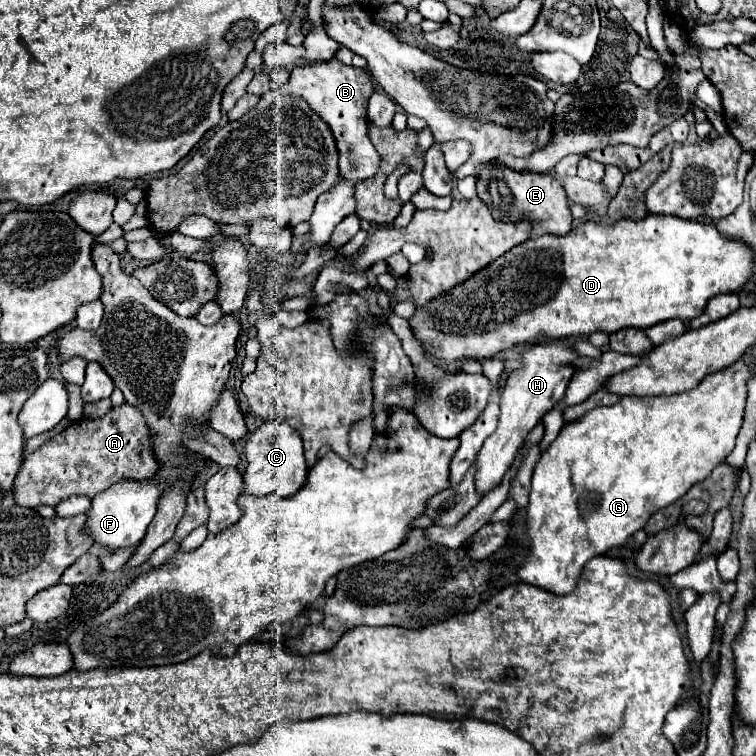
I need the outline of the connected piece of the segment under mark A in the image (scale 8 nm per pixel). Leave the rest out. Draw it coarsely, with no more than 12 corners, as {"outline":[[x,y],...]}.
{"outline":[[141,412],[81,418],[29,454],[15,502],[147,480],[159,470]]}

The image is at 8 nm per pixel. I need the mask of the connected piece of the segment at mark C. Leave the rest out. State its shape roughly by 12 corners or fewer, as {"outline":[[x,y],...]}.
{"outline":[[261,424],[245,442],[247,494],[287,498],[307,482],[301,436]]}

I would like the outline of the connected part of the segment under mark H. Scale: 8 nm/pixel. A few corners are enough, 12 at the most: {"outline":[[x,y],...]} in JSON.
{"outline":[[569,344],[521,354],[497,430],[477,454],[477,490],[509,470],[525,436],[565,396]]}

